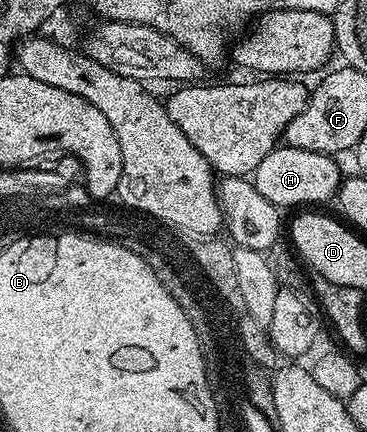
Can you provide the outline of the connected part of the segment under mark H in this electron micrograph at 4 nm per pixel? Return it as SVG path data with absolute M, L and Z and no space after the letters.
M278 145L276 150L272 150L267 156L263 156L263 164L255 168L251 175L253 186L259 190L264 199L269 200L271 204L278 208L285 206L301 206L297 208L309 208L312 202L325 202L334 197L337 191L341 189L343 173L337 167L338 159L331 154L320 154L319 152L307 152L298 146Z

